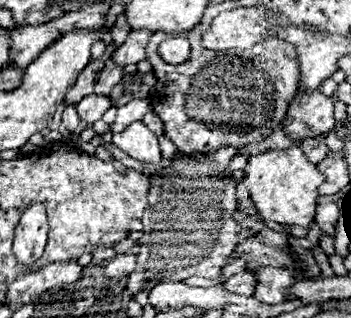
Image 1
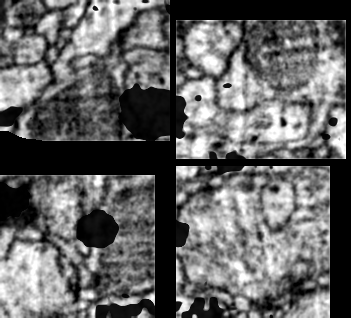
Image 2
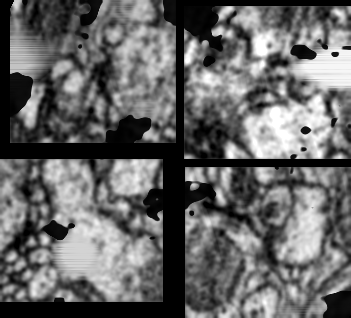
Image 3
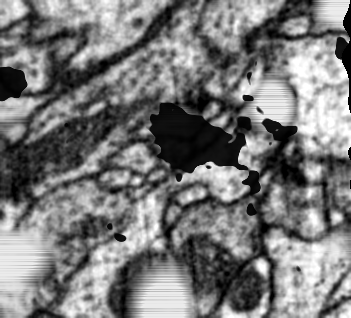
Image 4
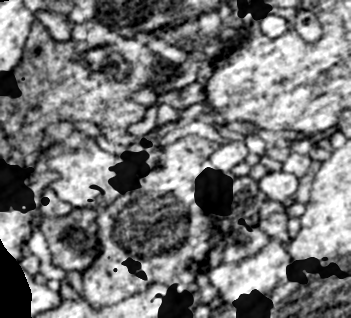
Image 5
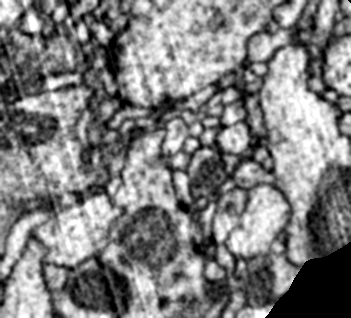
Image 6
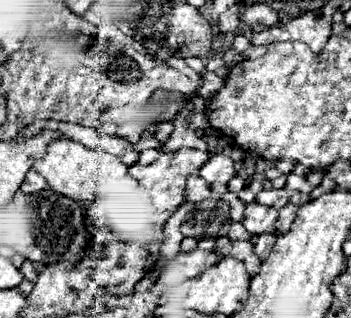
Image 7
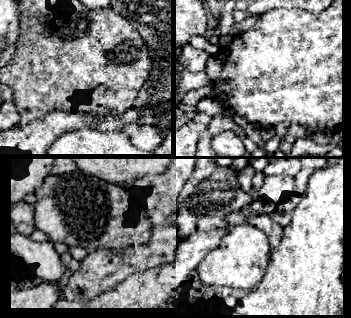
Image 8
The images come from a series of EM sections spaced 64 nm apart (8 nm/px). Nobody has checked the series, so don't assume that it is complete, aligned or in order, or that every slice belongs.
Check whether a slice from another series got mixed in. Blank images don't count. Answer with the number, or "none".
4

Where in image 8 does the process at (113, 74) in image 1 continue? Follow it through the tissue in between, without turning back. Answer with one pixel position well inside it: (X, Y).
(275, 232)

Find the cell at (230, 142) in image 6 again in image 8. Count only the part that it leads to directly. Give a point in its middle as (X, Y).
(276, 189)

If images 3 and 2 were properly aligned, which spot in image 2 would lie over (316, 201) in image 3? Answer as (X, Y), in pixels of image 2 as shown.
(45, 81)

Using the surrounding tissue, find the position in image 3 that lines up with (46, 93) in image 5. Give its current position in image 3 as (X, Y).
(204, 114)

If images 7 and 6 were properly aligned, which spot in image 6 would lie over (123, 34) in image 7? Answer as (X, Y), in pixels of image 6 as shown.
(13, 106)

